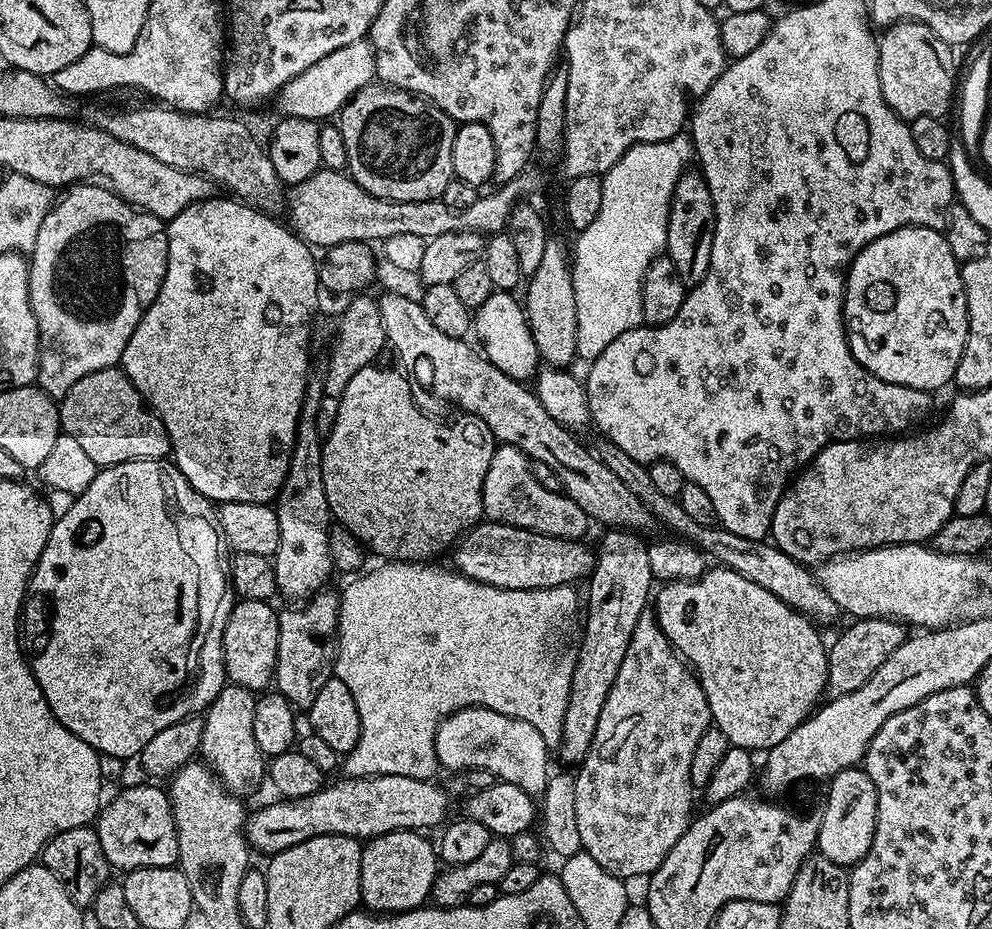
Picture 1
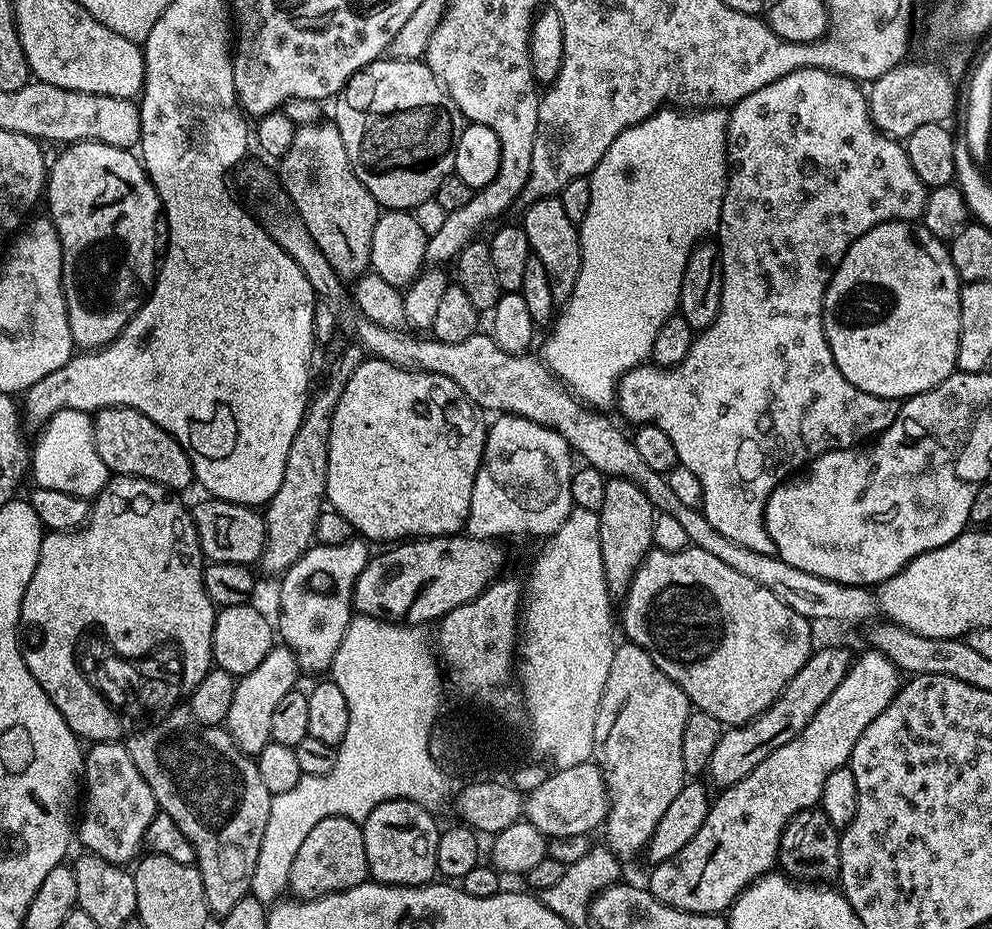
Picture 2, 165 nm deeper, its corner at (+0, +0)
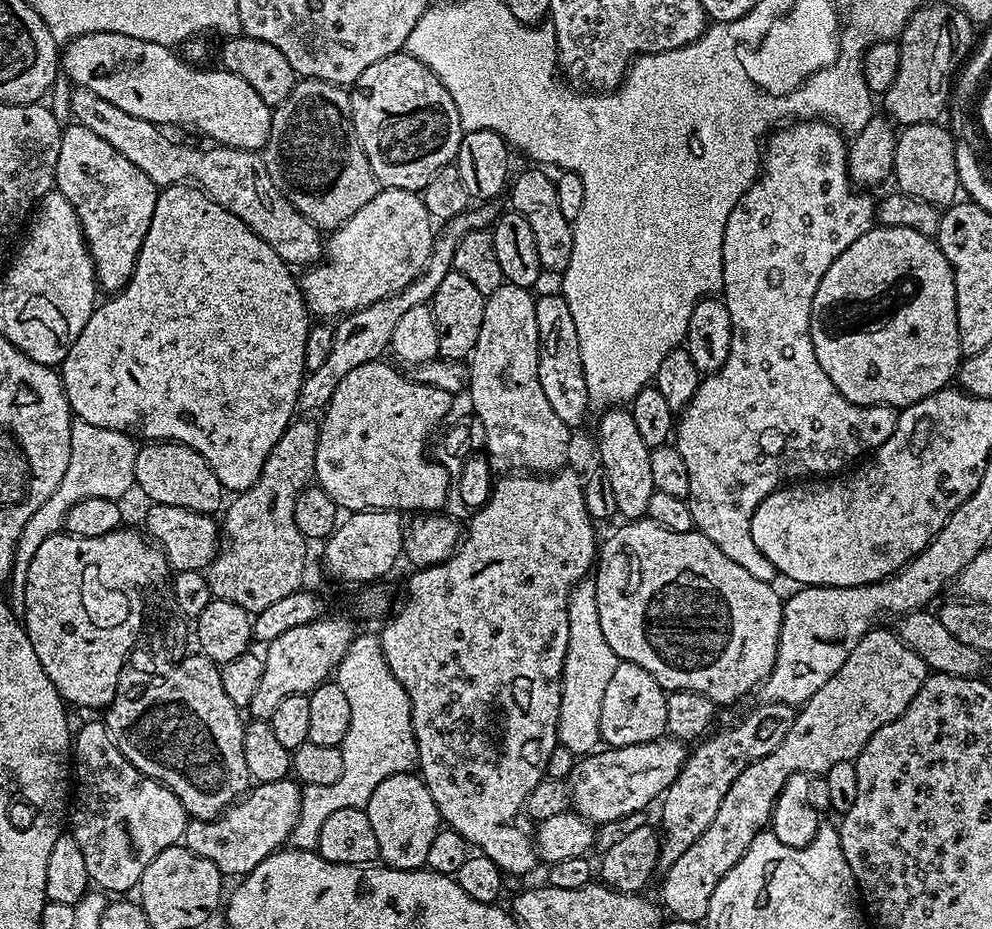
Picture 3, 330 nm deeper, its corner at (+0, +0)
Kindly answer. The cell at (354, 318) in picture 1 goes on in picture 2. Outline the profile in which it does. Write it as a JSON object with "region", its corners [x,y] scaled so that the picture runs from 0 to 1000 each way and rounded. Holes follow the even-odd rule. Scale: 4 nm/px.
{"region":[[[352,369],[352,379],[343,383],[335,392],[327,414],[318,419],[310,441],[306,446],[306,460],[296,467],[296,476],[292,480],[292,489],[288,493],[288,506],[284,510],[284,523],[270,539],[265,548],[268,566],[268,583],[264,608],[270,616],[285,618],[290,615],[310,590],[315,589],[319,576],[319,559],[322,558],[329,543],[329,510],[331,509],[331,477],[333,467],[330,460],[335,455],[337,441],[341,437],[341,428],[345,428],[345,420],[349,420],[349,411],[353,411],[353,403],[361,398],[361,394],[369,385],[369,380],[362,370]]]}

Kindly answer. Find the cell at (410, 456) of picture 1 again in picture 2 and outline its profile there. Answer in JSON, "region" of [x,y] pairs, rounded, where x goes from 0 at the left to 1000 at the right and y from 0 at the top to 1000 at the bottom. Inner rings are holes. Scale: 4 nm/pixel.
{"region":[[[368,385],[361,394],[361,398],[353,403],[353,411],[349,411],[349,420],[345,420],[345,428],[341,428],[341,437],[337,441],[335,455],[330,460],[333,476],[331,477],[329,538],[334,550],[345,553],[345,558],[353,562],[356,574],[362,575],[371,583],[376,583],[375,581],[406,583],[412,579],[461,576],[472,563],[474,532],[478,527],[478,515],[484,505],[484,494],[492,470],[490,452],[487,450],[489,451],[480,436],[474,433],[474,428],[470,428],[470,424],[466,424],[466,420],[462,420],[462,416],[454,407],[436,400],[417,400],[410,396],[402,396],[388,388]]]}

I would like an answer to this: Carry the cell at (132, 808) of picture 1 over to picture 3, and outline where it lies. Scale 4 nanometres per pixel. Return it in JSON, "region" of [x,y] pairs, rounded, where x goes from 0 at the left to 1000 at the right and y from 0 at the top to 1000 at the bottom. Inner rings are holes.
{"region":[[[297,839],[281,840],[275,844],[258,844],[245,859],[238,862],[229,874],[215,883],[191,882],[184,912],[191,913],[200,924],[212,924],[220,932],[223,944],[251,943],[275,917],[285,914],[293,903],[302,875],[303,845]]]}

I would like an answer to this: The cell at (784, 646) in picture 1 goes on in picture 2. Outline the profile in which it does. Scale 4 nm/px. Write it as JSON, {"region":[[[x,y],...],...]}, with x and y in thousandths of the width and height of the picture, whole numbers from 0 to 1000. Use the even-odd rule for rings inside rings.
{"region":[[[697,588],[683,592],[682,594],[654,593],[649,603],[646,604],[639,618],[632,637],[628,638],[629,656],[624,656],[623,672],[629,675],[632,692],[647,695],[655,708],[659,708],[659,717],[671,726],[683,740],[694,748],[694,757],[699,763],[716,769],[724,773],[727,781],[745,781],[756,777],[764,769],[768,769],[788,747],[788,743],[813,717],[815,709],[819,707],[821,692],[819,693],[820,673],[808,661],[796,657],[792,648],[787,648],[785,644],[780,644],[772,631],[764,631],[764,626],[759,626],[757,622],[752,622],[752,618],[744,618],[744,614],[739,614],[737,609],[732,609],[732,605],[727,605],[725,601],[720,601],[720,596],[712,596],[712,592],[699,590]]]}

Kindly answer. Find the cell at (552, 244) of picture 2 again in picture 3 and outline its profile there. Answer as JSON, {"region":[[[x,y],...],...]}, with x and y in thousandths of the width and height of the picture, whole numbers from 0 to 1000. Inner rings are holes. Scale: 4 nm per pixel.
{"region":[[[532,179],[529,185],[519,186],[514,198],[516,207],[515,227],[524,228],[530,239],[534,239],[534,249],[538,252],[542,264],[542,282],[549,294],[560,293],[568,295],[571,286],[575,286],[575,273],[579,269],[578,238],[573,237],[563,223],[563,205],[559,193],[551,189],[549,182],[544,179]]]}

